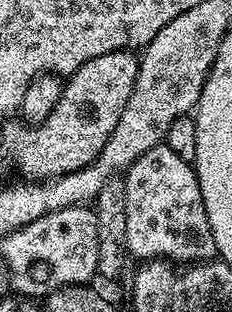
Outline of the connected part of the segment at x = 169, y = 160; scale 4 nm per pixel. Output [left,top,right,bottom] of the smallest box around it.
[125,145,216,265]

